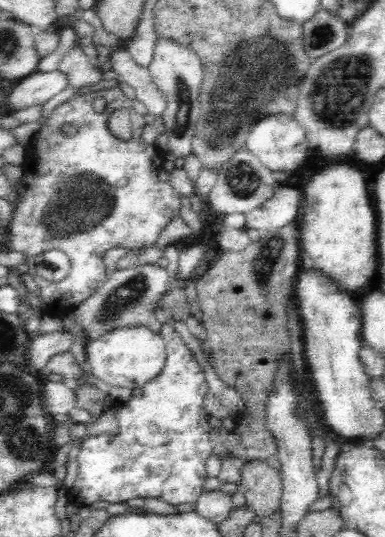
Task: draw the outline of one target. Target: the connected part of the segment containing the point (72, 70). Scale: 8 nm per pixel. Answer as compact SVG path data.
M76 46L69 50L61 62L57 64L57 70L65 75L68 88L83 88L92 86L101 81L102 71L95 70L89 63L87 55Z

